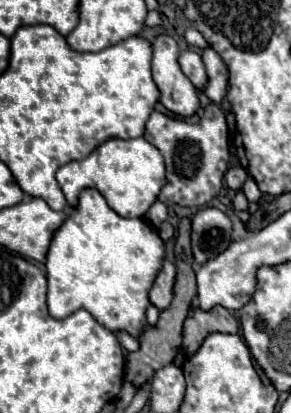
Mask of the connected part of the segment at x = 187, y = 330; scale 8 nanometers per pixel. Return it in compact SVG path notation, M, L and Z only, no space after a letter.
M214 307L210 311L196 309L194 315L188 317L184 323L182 347L186 355L192 357L192 353L196 353L200 341L204 341L208 333L238 333L238 329L240 327L236 317L230 315L230 311L226 311L224 307Z

